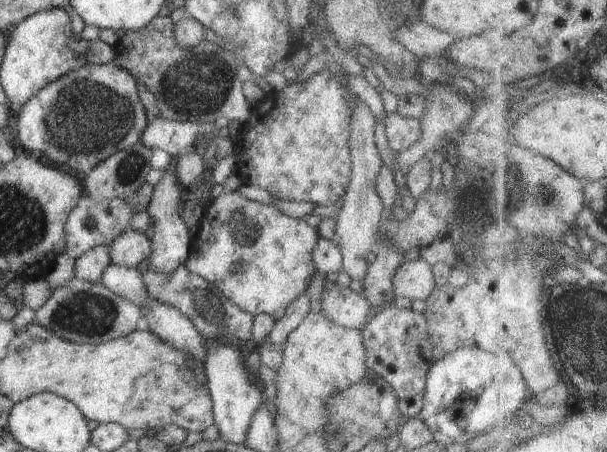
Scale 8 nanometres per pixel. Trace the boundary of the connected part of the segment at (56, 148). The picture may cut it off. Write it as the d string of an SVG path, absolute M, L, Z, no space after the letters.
M89 62L83 67L70 71L46 85L27 103L17 110L17 135L23 149L29 153L41 153L59 165L67 165L81 173L89 173L98 163L110 155L127 149L140 141L148 124L145 108L140 100L135 78L119 65Z

